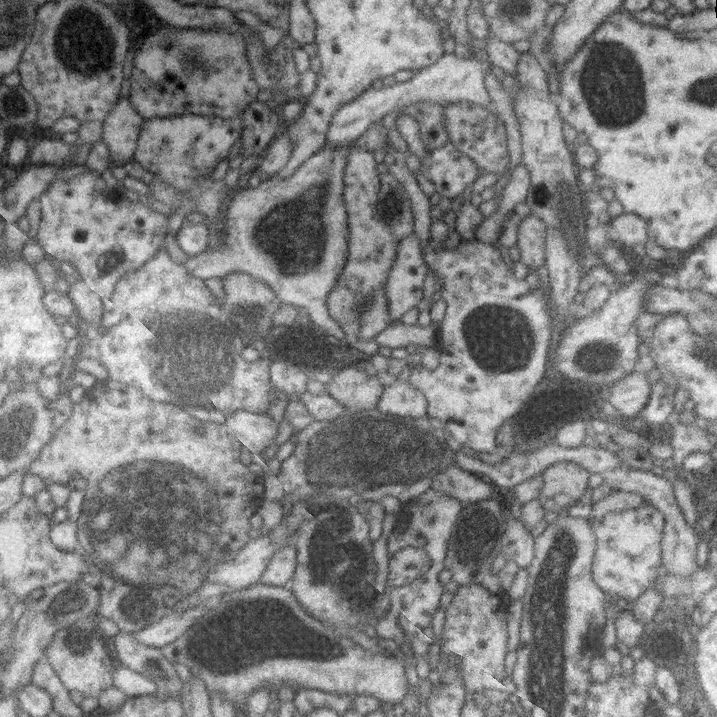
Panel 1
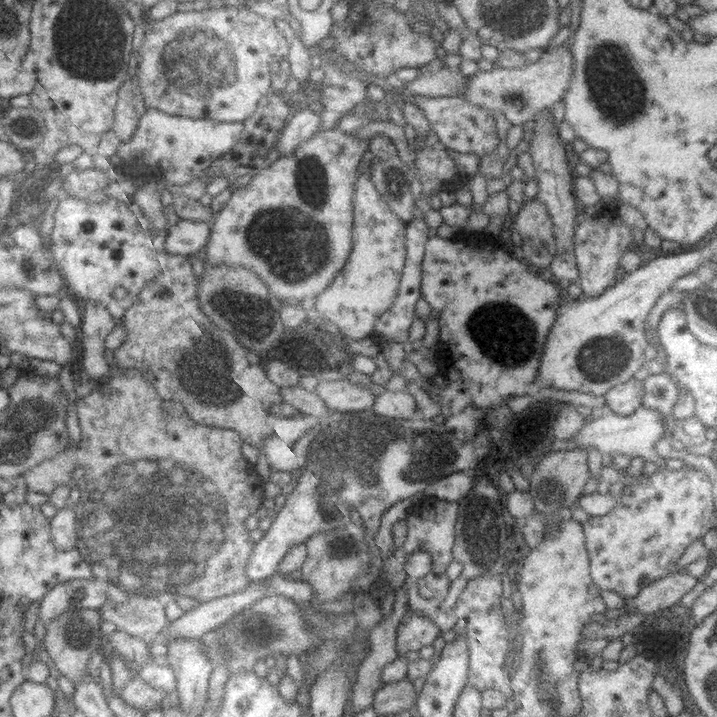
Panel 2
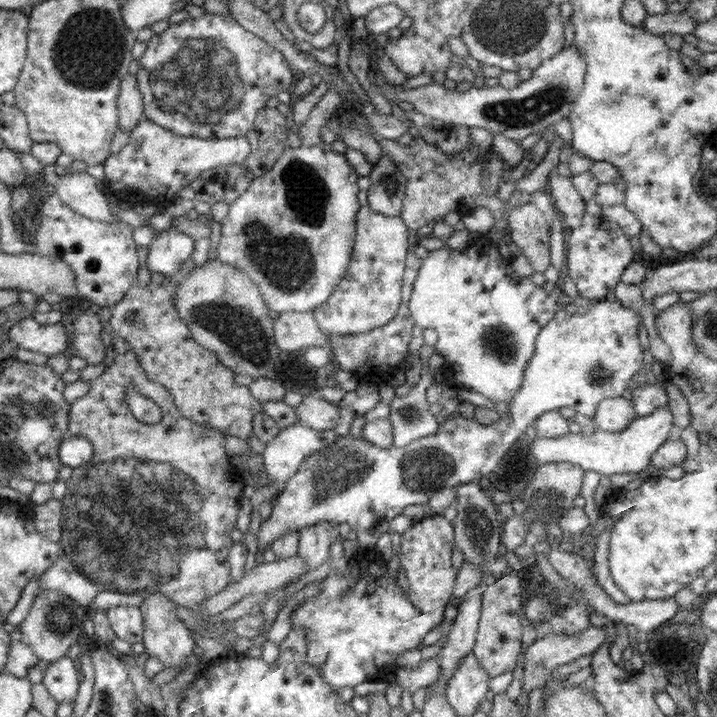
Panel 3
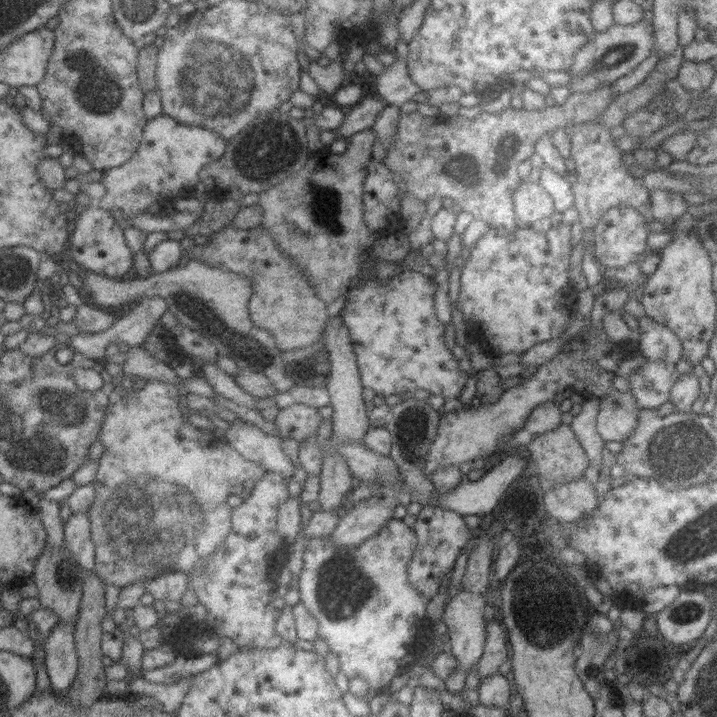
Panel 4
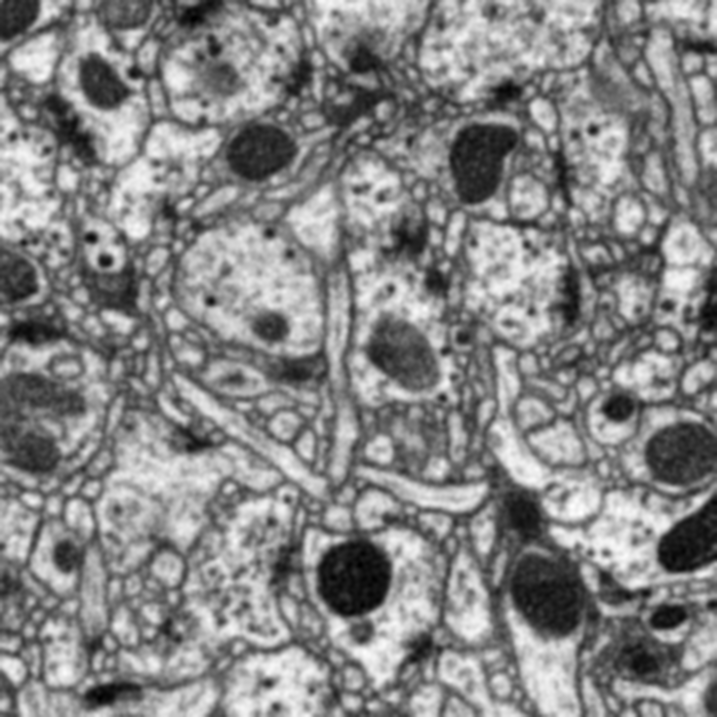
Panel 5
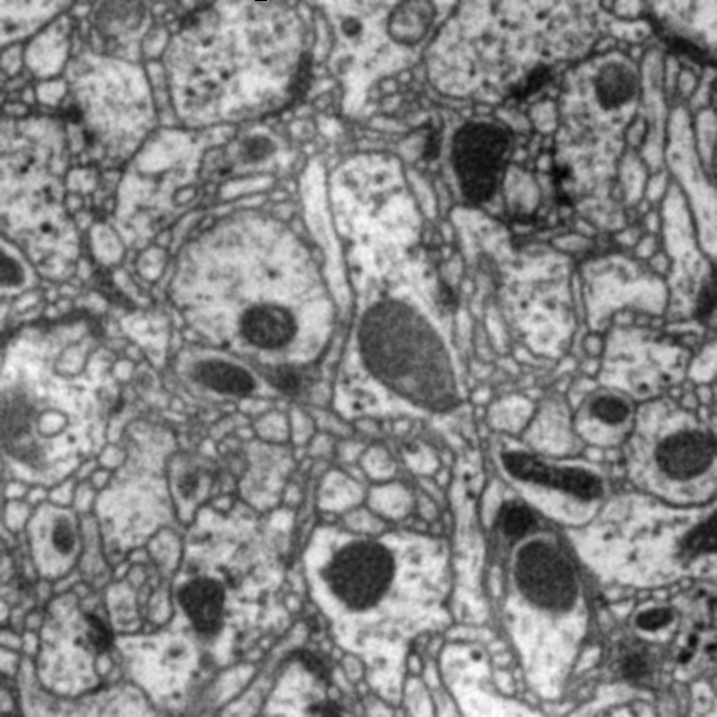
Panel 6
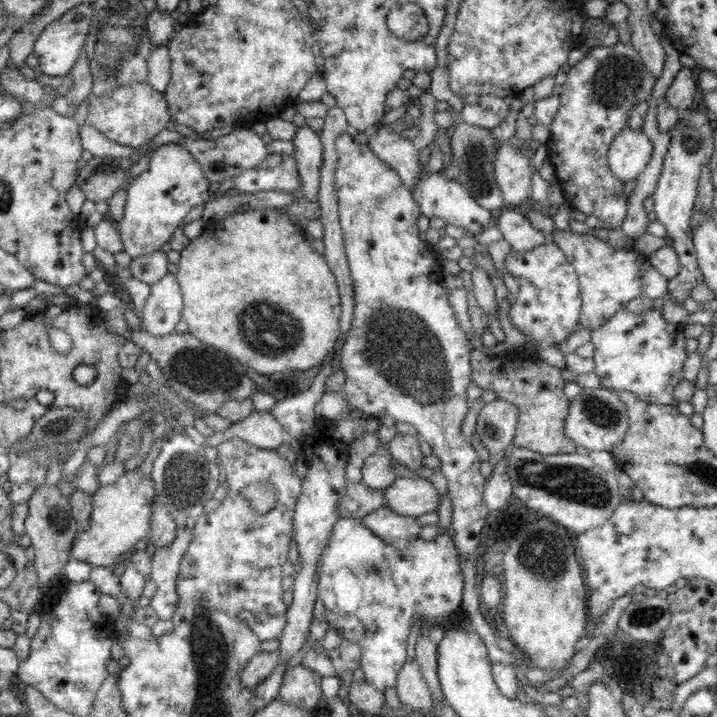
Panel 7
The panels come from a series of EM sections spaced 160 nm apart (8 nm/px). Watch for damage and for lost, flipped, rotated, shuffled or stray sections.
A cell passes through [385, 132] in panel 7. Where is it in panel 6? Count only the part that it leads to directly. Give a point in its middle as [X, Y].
[421, 189]

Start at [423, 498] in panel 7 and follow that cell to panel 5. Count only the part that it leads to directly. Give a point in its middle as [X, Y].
[374, 508]

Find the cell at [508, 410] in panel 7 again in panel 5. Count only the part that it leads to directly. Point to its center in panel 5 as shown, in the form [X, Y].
[530, 412]

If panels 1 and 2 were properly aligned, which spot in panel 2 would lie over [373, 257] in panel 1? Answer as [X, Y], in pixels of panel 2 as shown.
[375, 256]

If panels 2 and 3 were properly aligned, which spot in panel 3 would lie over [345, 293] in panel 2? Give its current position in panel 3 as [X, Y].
[341, 307]

